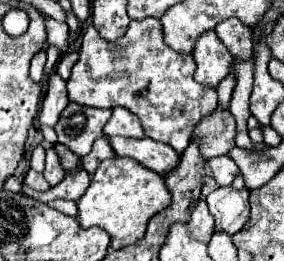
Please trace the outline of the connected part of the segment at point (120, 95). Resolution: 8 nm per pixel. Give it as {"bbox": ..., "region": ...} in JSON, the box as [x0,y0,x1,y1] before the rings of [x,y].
{"bbox":[68,18,218,156],"region":[[[144,18],[140,22],[132,20],[126,34],[118,38],[116,42],[108,42],[100,38],[98,30],[90,24],[84,30],[82,36],[82,48],[80,48],[80,58],[72,68],[72,76],[68,80],[68,98],[70,102],[78,102],[82,106],[92,106],[92,108],[114,108],[114,106],[124,106],[132,114],[136,114],[142,122],[144,134],[148,138],[154,138],[158,142],[166,142],[172,146],[178,156],[184,154],[184,150],[190,144],[192,130],[200,118],[212,114],[218,106],[218,96],[216,90],[210,86],[200,86],[192,74],[196,70],[192,54],[180,54],[166,46],[162,40],[162,26],[160,20],[156,18]]]}

